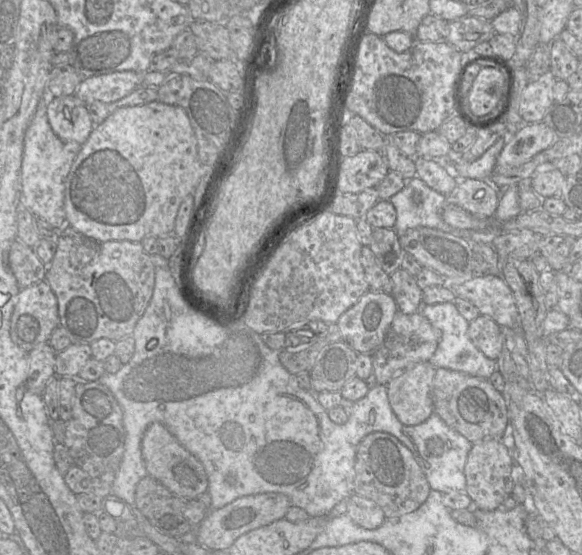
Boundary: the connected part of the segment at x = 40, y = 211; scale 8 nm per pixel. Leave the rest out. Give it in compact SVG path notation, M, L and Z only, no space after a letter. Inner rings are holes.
M46 86L25 132L21 166L21 201L35 217L59 228L67 222L64 210L65 182L81 145L76 142L63 142L53 132L47 117L47 108L53 98L54 95Z

